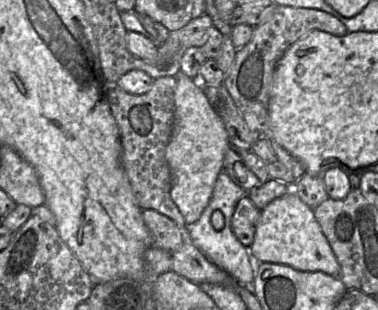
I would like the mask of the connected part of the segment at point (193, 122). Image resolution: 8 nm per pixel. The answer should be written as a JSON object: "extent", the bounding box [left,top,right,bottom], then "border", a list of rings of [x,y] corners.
{"extent":[166,72,230,224],"border":[[[180,72],[175,77],[174,125],[166,147],[166,160],[171,171],[170,195],[186,224],[192,224],[199,219],[210,201],[230,142],[222,119],[209,104],[198,79]]]}

